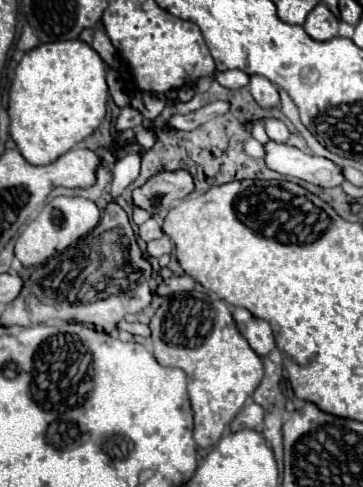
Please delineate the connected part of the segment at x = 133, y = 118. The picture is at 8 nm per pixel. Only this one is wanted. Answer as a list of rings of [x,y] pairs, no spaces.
[[[125,107],[125,109],[121,109],[121,113],[115,121],[115,131],[125,133],[127,129],[137,129],[141,125],[143,125],[143,115],[133,107]]]

